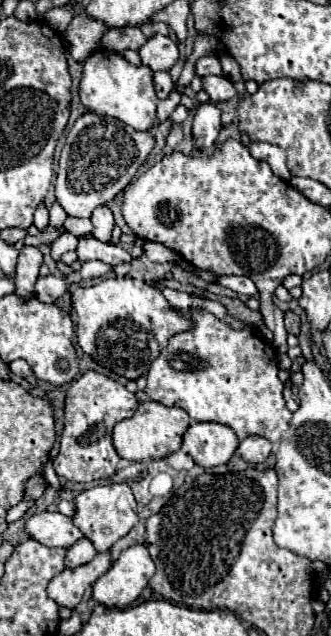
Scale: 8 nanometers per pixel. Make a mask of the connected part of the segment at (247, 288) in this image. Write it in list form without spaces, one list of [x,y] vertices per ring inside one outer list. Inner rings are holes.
[[[222,275],[222,277],[218,277],[218,283],[220,285],[224,285],[224,287],[228,287],[228,289],[232,289],[232,291],[236,291],[236,293],[244,293],[244,295],[256,295],[258,293],[258,289],[256,289],[256,285],[248,279],[248,277],[236,277],[236,275]]]

